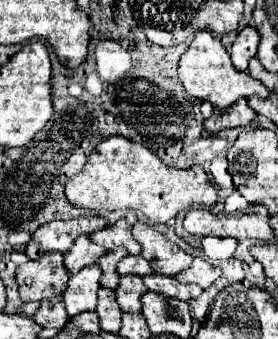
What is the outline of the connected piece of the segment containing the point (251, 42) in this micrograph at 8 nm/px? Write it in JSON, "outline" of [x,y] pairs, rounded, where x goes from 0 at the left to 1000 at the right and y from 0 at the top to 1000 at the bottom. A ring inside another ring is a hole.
{"outline":[[[878,80],[849,121],[835,127],[827,139],[827,168],[835,168],[835,186],[856,209],[885,209],[892,204],[892,180],[921,162],[921,145],[928,145],[928,121],[935,121],[935,103],[914,80]]]}

